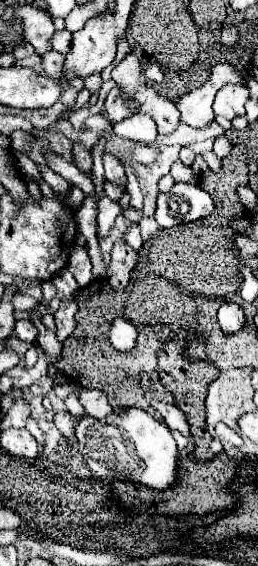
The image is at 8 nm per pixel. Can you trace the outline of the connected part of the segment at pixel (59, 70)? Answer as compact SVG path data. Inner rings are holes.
M50 50L42 56L42 64L44 64L46 76L52 76L54 80L64 78L64 54L60 54L56 50Z

